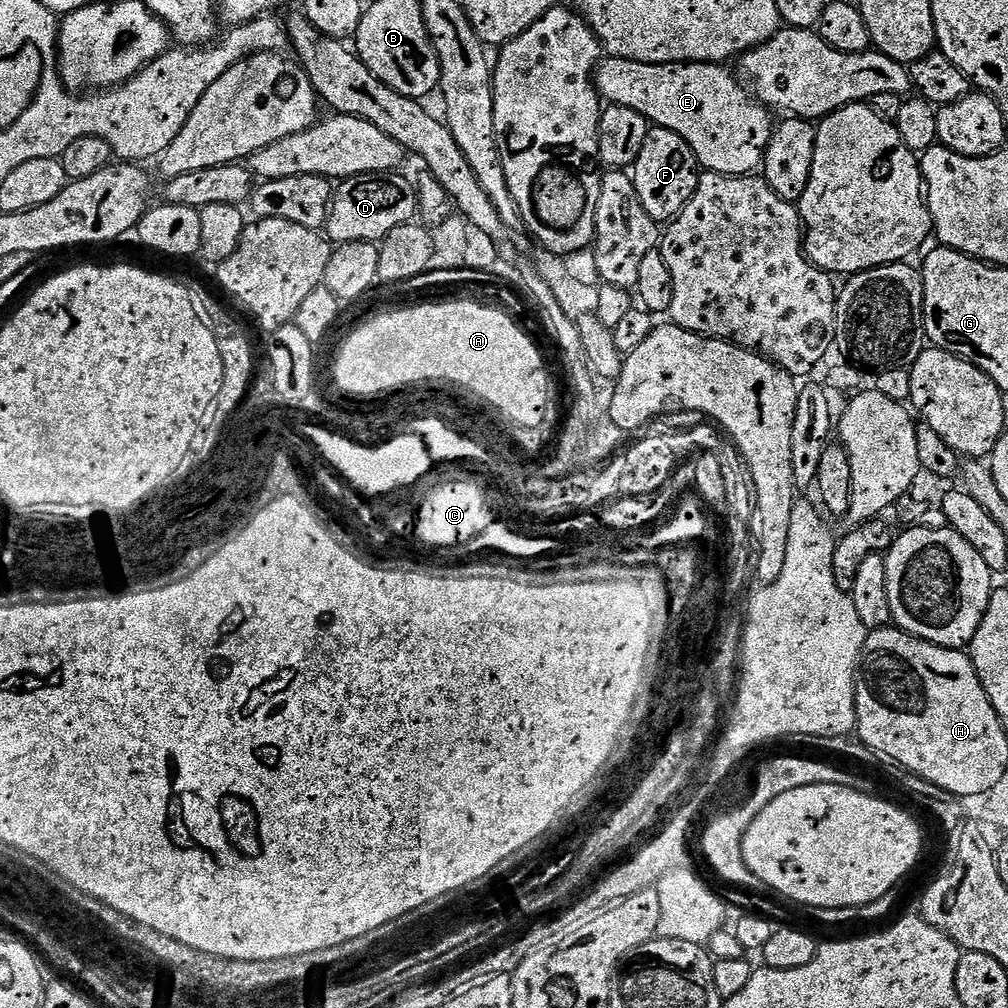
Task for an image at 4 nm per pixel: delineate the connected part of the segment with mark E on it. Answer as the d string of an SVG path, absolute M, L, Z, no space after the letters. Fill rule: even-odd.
M608 56L601 59L594 83L608 104L630 106L655 127L674 130L686 138L701 169L746 176L761 167L764 149L772 140L773 113L753 98L723 63L647 64Z

